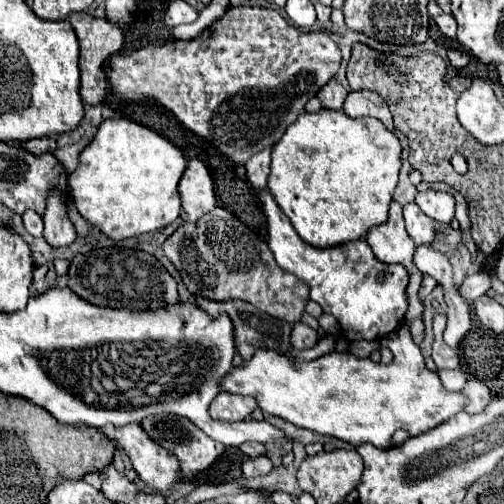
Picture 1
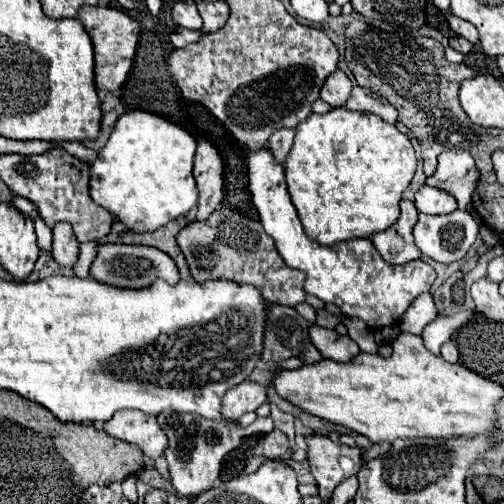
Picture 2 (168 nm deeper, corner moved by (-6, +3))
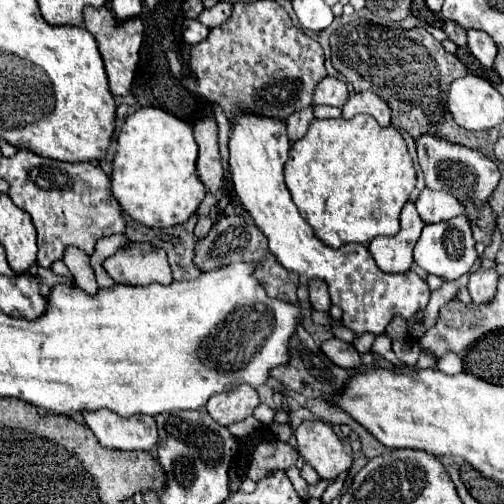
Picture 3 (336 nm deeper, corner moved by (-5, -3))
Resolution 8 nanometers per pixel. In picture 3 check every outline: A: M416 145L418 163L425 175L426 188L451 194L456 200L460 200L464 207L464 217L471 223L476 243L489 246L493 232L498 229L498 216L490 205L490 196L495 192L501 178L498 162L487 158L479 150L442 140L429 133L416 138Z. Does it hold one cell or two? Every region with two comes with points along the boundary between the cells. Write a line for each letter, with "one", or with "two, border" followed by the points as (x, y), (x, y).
A: one

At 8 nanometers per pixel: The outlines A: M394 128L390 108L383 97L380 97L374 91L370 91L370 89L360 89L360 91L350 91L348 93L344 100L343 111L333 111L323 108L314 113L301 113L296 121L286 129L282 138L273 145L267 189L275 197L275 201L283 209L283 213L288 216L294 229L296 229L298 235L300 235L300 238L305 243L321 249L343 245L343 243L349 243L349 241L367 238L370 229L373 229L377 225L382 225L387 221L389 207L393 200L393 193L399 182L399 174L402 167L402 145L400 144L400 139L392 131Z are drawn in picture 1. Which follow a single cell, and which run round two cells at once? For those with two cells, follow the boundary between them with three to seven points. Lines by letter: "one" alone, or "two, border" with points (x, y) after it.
A: two, border (342, 112), (351, 117), (372, 116), (391, 130)

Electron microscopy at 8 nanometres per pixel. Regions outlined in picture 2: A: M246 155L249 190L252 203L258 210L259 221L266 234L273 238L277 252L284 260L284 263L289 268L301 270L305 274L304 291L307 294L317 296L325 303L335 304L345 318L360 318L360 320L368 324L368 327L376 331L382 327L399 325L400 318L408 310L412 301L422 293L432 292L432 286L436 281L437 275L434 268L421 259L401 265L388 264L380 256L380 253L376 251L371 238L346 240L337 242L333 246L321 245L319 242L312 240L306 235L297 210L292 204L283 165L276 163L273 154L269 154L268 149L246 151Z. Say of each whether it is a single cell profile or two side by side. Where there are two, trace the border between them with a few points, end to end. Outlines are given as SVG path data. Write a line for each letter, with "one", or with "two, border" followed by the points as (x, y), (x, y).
A: one

